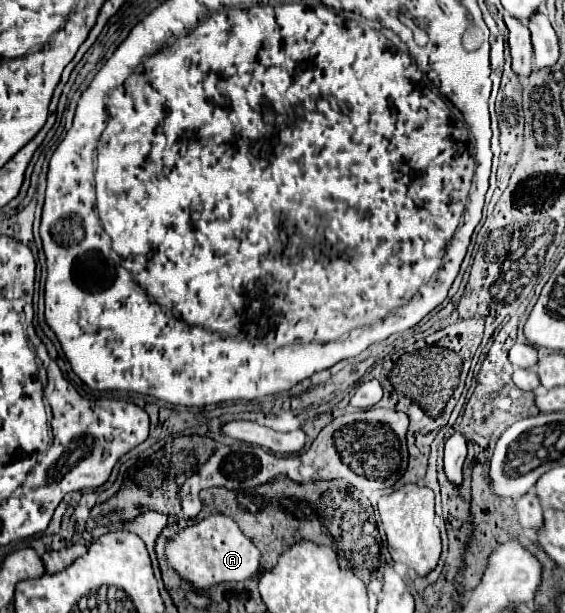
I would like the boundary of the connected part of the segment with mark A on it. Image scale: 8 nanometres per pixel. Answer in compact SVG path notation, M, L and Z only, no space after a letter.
M212 514L192 526L186 526L168 540L166 562L190 586L190 590L204 594L222 582L244 582L254 578L260 572L260 550L242 534L232 518Z

